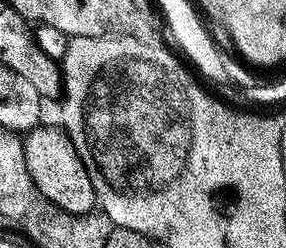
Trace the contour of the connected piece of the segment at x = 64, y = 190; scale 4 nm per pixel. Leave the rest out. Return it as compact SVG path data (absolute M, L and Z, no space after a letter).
M40 124L34 130L26 131L23 159L27 161L29 176L33 176L33 184L37 184L37 188L55 206L65 208L65 212L70 214L90 214L97 203L89 172L85 172L85 164L81 164L81 156L77 156L77 148L73 148L73 140L69 140L67 131L55 126Z

